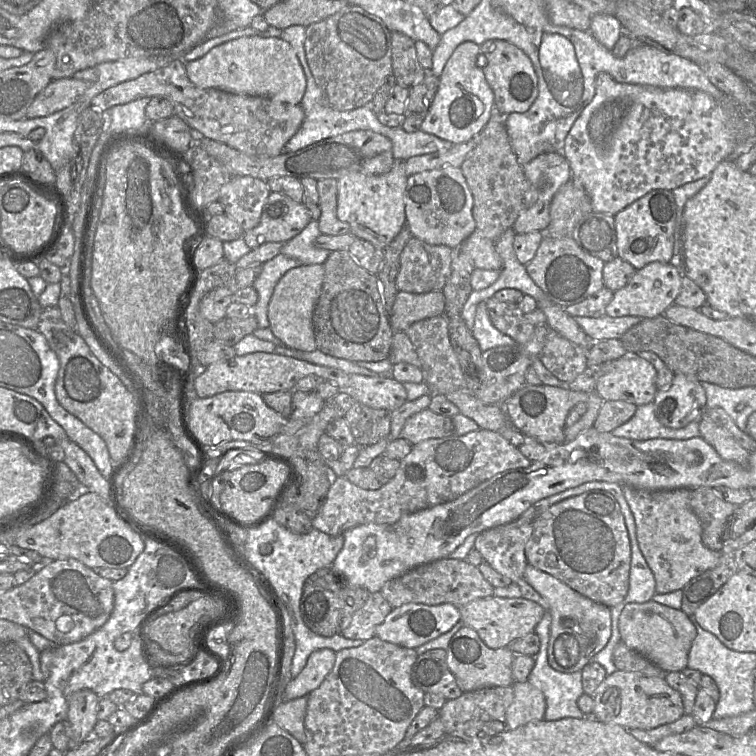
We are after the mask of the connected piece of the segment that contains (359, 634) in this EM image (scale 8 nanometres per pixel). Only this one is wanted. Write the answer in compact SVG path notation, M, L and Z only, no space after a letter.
M380 591L369 595L365 604L345 624L341 634L348 639L368 640L376 636L377 627L390 613L392 607Z

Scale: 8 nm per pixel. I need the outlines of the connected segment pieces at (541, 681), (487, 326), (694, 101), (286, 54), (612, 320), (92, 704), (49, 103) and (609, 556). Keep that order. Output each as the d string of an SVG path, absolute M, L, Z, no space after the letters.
M547 609L543 614L542 619L534 629L534 632L539 637L540 646L539 646L538 653L534 656L534 661L535 661L534 666L527 679L532 685L534 685L536 688L541 690L542 693L544 694L545 701L546 701L546 710L545 710L544 719L547 721L555 721L562 718L579 718L580 719L586 716L590 716L590 715L583 714L577 705L578 698L580 697L580 695L584 693L582 688L582 682L581 682L581 675L582 675L581 670L572 672L572 673L562 673L554 670L548 663L547 647L548 647L549 636L550 636L550 625L551 625L551 614L550 614L550 611Z
M480 302L477 306L471 332L482 352L499 346L518 345L510 336L500 332L492 324L485 302Z
M599 73L595 94L572 124L560 151L569 164L570 180L586 192L592 211L615 215L651 189L673 190L710 176L738 142L731 112L705 92L620 83L607 73Z
M241 37L219 45L185 65L189 80L198 88L258 96L291 105L300 105L307 85L295 50L277 37Z
M607 315L599 318L575 317L574 319L586 333L590 342L620 339L632 326L643 320L638 316L610 317Z
M83 689L69 698L66 719L71 725L69 749L79 746L93 734L97 723L97 705L100 698L93 691Z
M62 78L51 80L29 105L26 117L49 116L72 104L87 89L87 84L80 79Z
M593 489L568 497L540 512L532 525L533 532L525 548L529 565L554 576L597 603L613 607L624 600L629 588L631 545L624 516L613 494Z

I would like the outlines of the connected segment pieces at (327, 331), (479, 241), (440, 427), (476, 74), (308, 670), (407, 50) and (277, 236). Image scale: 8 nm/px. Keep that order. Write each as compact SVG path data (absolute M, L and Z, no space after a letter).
M335 250L324 262L322 290L313 312L316 349L352 362L388 360L394 330L377 275L363 268L348 250Z
M475 230L461 245L475 268L501 270L503 261L496 251L495 242L482 236L478 230Z
M427 408L406 420L400 437L411 445L416 445L428 439L443 438L452 434L454 434L452 418Z
M466 41L456 47L439 76L438 90L428 113L422 120L421 131L453 144L460 144L478 135L494 115L493 91L485 79L483 69L477 65L479 46Z
M323 648L312 652L305 667L298 676L292 678L283 691L283 701L294 700L318 688L332 670L336 652Z
M390 32L392 37L392 74L396 83L410 88L425 76L417 58L415 41L400 32Z
M270 192L259 224L244 232L242 238L250 249L266 242L286 243L298 235L311 220L311 213L304 203Z

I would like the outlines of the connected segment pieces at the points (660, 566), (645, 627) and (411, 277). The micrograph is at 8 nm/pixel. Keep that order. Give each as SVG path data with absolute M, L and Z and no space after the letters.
M622 485L622 491L634 516L639 548L653 572L656 593L681 590L692 578L717 564L723 551L711 550L703 544L700 521L690 506L690 488L644 490Z
M652 599L642 603L628 603L619 616L618 628L620 641L664 672L681 672L687 668L689 651L697 630L681 609L657 603Z
M411 237L400 255L396 277L398 291L428 293L442 291L452 274L452 249L445 245L430 245Z

